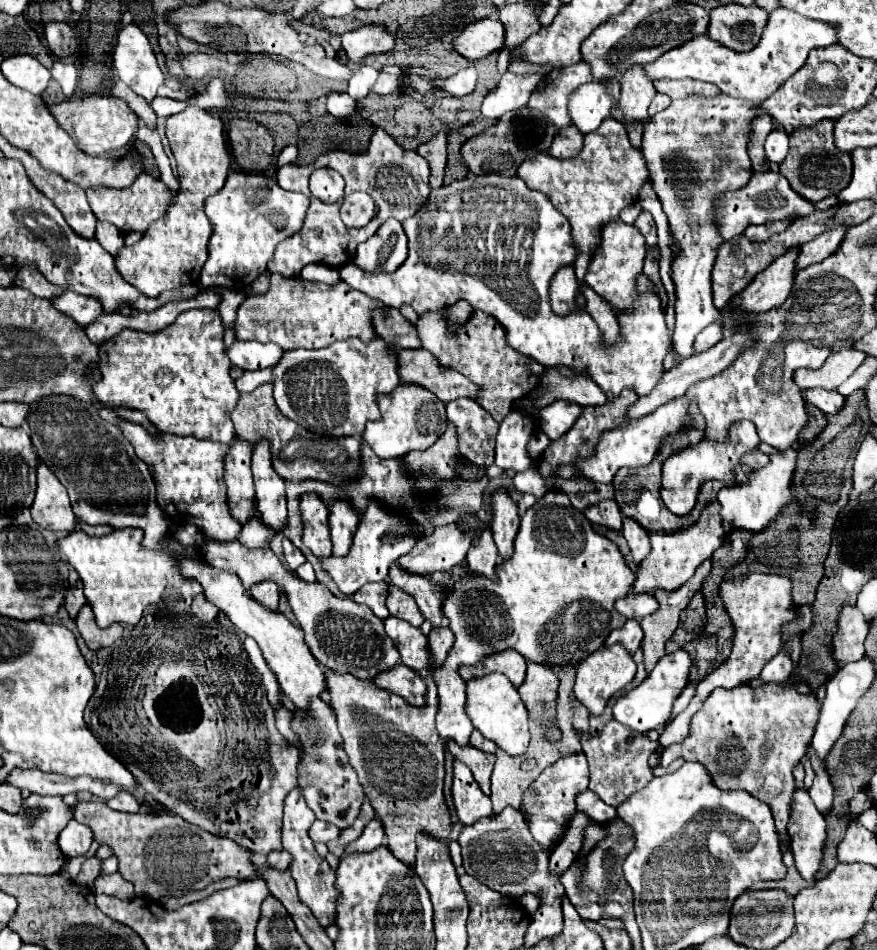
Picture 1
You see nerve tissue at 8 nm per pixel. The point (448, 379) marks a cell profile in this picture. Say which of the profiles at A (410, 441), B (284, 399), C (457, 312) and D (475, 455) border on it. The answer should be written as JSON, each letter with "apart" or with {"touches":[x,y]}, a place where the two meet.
{"A":{"touches":[425,387]},"B":{"touches":[398,366]},"C":"apart","D":{"touches":[461,397]}}

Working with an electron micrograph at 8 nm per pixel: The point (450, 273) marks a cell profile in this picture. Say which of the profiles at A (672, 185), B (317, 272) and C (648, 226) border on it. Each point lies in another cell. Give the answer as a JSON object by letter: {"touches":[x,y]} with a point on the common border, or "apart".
{"A":{"touches":[671,341]},"B":{"touches":[339,273]},"C":{"touches":[640,233]}}

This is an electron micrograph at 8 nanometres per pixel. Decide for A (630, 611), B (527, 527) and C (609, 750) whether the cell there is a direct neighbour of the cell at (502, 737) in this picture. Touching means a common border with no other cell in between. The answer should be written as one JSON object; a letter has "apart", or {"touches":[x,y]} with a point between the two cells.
{"A":"apart","B":{"touches":[464,706]},"C":"apart"}

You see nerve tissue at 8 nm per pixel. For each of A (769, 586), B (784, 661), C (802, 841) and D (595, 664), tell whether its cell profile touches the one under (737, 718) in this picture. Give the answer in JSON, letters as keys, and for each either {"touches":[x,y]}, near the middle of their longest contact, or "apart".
{"A":{"touches":[700,707]},"B":{"touches":[771,683]},"C":{"touches":[790,810]},"D":"apart"}

